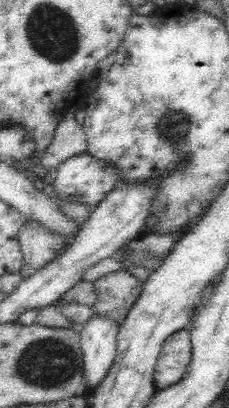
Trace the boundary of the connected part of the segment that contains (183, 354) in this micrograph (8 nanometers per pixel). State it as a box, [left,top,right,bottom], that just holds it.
[153,329,192,390]

